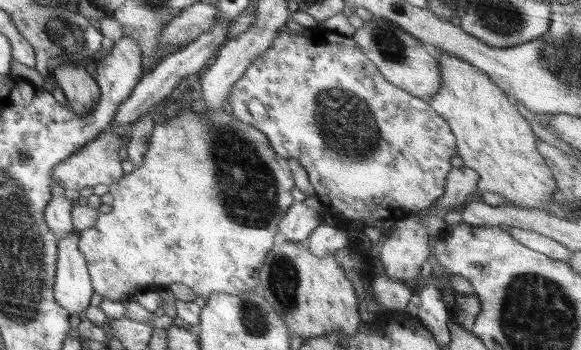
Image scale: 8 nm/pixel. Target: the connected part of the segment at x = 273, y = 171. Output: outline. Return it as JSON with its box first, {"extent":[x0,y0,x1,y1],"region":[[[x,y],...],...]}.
{"extent":[78,108,295,302],"region":[[[207,108],[207,111],[202,113],[194,113],[189,109],[185,112],[177,112],[177,115],[172,119],[166,119],[165,123],[154,126],[143,163],[135,167],[132,173],[125,174],[118,180],[118,183],[109,186],[109,193],[114,198],[111,203],[112,211],[99,213],[95,225],[88,230],[82,230],[79,234],[78,250],[87,260],[87,269],[89,270],[93,291],[100,294],[103,299],[106,298],[106,300],[112,300],[112,302],[116,300],[126,302],[131,300],[138,293],[138,290],[148,290],[150,282],[152,282],[152,286],[167,287],[174,283],[182,283],[205,300],[213,292],[240,295],[243,292],[259,289],[260,267],[265,262],[268,251],[278,240],[277,232],[280,219],[294,202],[291,192],[295,183],[291,171],[283,170],[278,165],[278,156],[272,150],[264,133],[252,127],[252,125],[238,122],[234,114],[226,113],[224,108],[220,108],[218,111],[210,111]]]}

